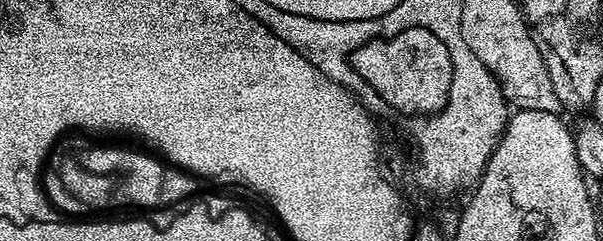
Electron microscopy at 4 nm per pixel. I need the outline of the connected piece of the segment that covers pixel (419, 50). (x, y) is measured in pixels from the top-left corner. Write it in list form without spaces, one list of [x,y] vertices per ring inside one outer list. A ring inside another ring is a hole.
[[[418,27],[419,42],[411,46],[403,46],[395,50],[392,39],[384,41],[384,68],[377,71],[377,77],[388,107],[392,111],[403,110],[415,116],[430,116],[447,105],[447,97],[451,91],[451,50],[441,44],[441,40],[429,32],[429,28]],[[395,62],[407,66],[404,70],[395,71]]]

